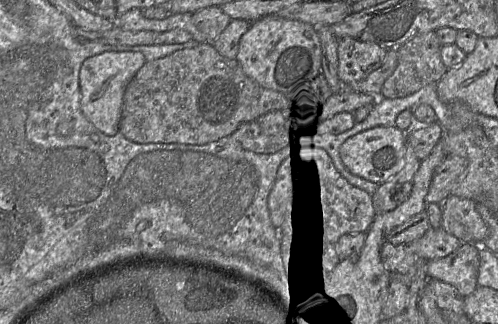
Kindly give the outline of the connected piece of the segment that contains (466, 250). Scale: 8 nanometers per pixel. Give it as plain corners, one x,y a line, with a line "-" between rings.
462,243
453,253
425,262
428,279
439,280
454,286
467,297
478,287
480,245

